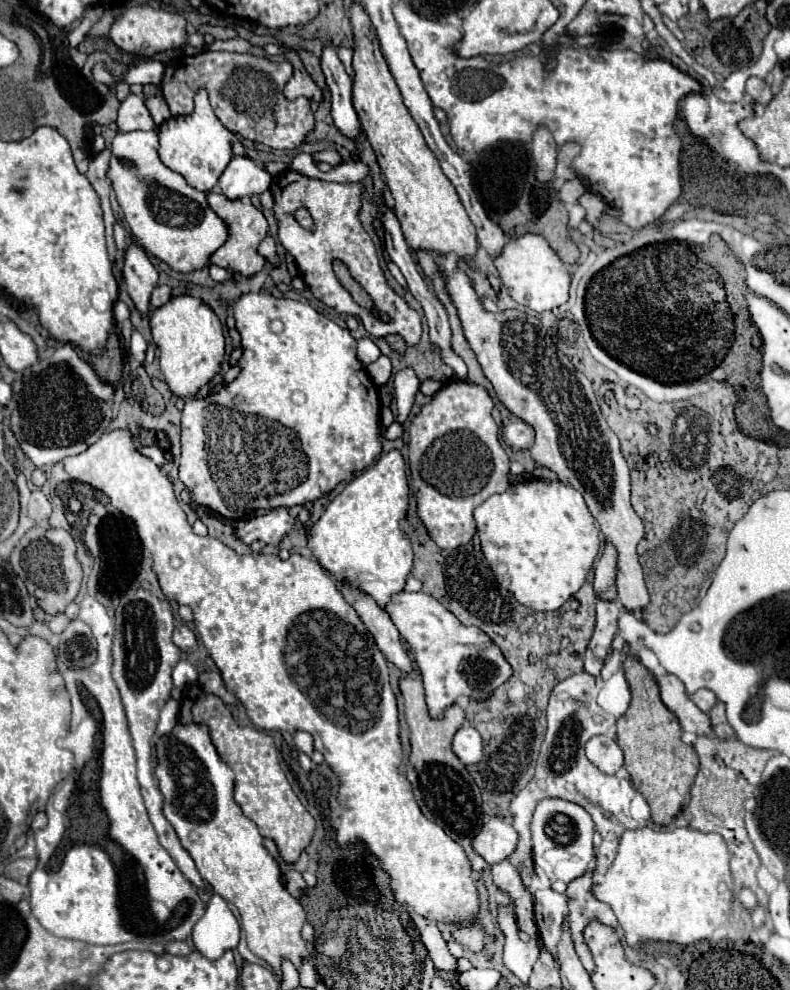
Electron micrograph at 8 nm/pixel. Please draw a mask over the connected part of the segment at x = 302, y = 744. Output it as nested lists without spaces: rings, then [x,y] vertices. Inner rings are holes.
[[[297,732],[295,738],[293,738],[293,742],[295,742],[295,748],[297,748],[299,752],[305,752],[307,756],[313,754],[313,736],[311,736],[311,734]]]

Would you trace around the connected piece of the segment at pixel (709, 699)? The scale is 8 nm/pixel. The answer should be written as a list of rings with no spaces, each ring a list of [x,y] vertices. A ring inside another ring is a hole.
[[[697,690],[695,694],[691,694],[691,700],[703,710],[709,712],[713,708],[713,704],[717,702],[717,696],[713,694],[713,690]]]

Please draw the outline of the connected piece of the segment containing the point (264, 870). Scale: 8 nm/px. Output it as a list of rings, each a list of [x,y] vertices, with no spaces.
[[[197,722],[177,724],[165,738],[155,738],[153,748],[157,750],[153,772],[165,798],[163,814],[189,850],[201,876],[221,898],[237,906],[251,952],[269,962],[275,974],[281,974],[281,958],[289,958],[299,966],[301,958],[309,956],[307,944],[301,938],[305,910],[287,892],[279,862],[263,846],[257,824],[235,802],[235,774],[217,754],[209,726]]]

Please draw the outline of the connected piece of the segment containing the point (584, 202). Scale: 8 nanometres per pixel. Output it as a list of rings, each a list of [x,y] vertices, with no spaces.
[[[585,192],[581,198],[579,198],[581,206],[585,206],[587,210],[587,222],[593,224],[599,220],[599,216],[603,214],[603,210],[607,208],[607,202],[599,196],[599,194],[593,194],[593,192]]]

